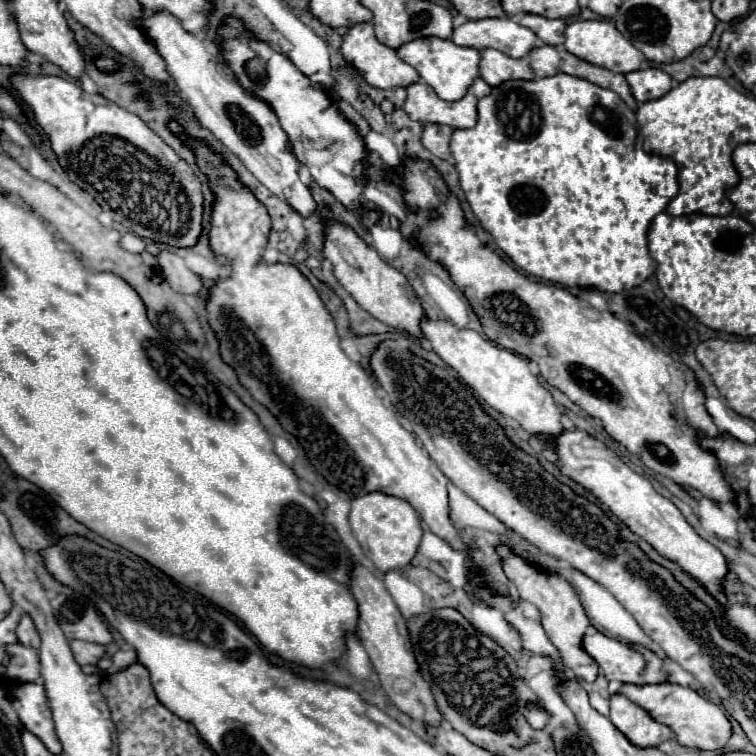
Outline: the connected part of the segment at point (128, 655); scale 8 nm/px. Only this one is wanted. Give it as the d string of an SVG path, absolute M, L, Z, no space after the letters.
M127 649L127 651L117 651L113 655L113 665L107 669L107 673L117 673L117 671L123 671L125 667L133 665L137 661L137 653L133 649Z

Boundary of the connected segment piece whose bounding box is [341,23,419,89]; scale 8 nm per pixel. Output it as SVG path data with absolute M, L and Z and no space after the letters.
M357 23L357 25L353 25L353 27L343 35L341 53L343 53L345 61L353 63L353 65L359 69L359 73L365 77L365 81L367 81L369 85L373 85L373 87L379 87L379 89L407 87L407 85L415 83L415 81L419 79L417 71L415 71L411 65L403 63L403 61L397 57L395 49L385 47L383 43L377 41L371 23Z

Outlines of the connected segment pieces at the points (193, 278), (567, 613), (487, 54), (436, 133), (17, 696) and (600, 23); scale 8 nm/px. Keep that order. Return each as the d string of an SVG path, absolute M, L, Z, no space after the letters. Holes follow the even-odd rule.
M161 251L157 259L163 267L163 277L177 293L183 293L183 295L199 295L201 293L203 283L199 279L199 275L193 273L179 255L175 255L171 251Z
M499 547L497 553L501 555L503 559L503 569L505 569L505 575L509 577L509 581L517 587L519 591L519 597L537 605L541 609L541 625L547 633L547 637L551 639L551 643L559 649L559 655L561 655L561 661L573 669L573 673L581 679L585 679L587 683L593 683L599 675L599 667L597 667L597 661L581 647L581 639L587 631L587 627L591 625L585 611L583 611L583 605L575 593L575 589L561 577L561 575L553 575L553 573L545 573L533 565L529 565L525 559L513 555L507 547ZM543 597L549 597L549 605L545 607L543 611Z
M483 49L481 51L481 63L479 63L479 75L491 85L497 87L499 83L507 79L533 79L535 73L529 67L529 61L513 59L501 51L495 49Z
M427 123L421 135L421 143L439 159L449 159L449 139L451 139L453 129L447 125L437 125L437 123Z
M15 683L11 685L11 705L21 717L21 723L27 731L43 741L43 745L53 753L61 755L63 747L55 735L53 715L45 699L45 687L41 683Z
M597 19L597 21L573 21L565 29L565 49L593 65L605 67L613 73L629 73L641 67L641 51L637 51L619 31L613 27L613 21Z

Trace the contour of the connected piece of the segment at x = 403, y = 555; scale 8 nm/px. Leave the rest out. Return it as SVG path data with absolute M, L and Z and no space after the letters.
M369 493L363 497L355 497L351 503L349 525L361 549L381 573L403 571L415 557L423 537L421 519L417 511L407 501L383 493Z

